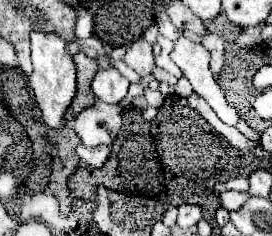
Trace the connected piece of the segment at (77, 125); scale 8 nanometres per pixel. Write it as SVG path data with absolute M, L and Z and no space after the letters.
M96 100L90 108L82 110L72 122L72 128L76 130L84 146L100 146L114 142L120 126L122 126L120 106L110 106L100 100Z

